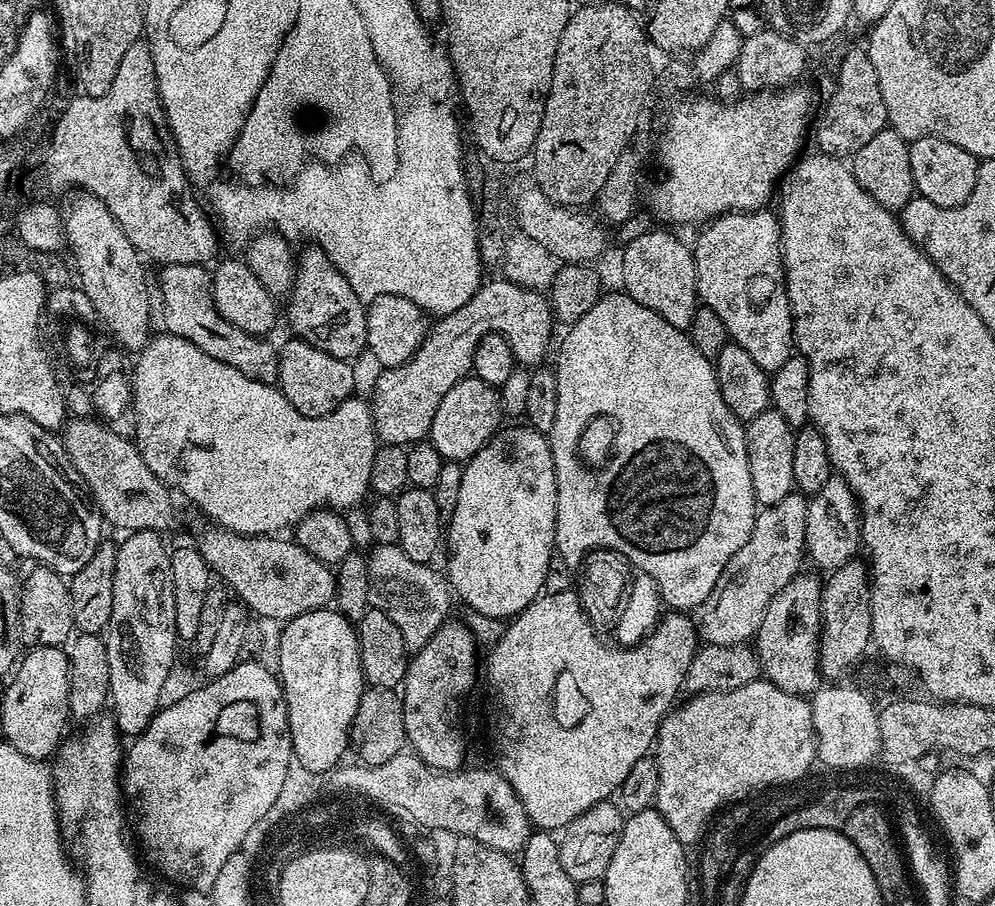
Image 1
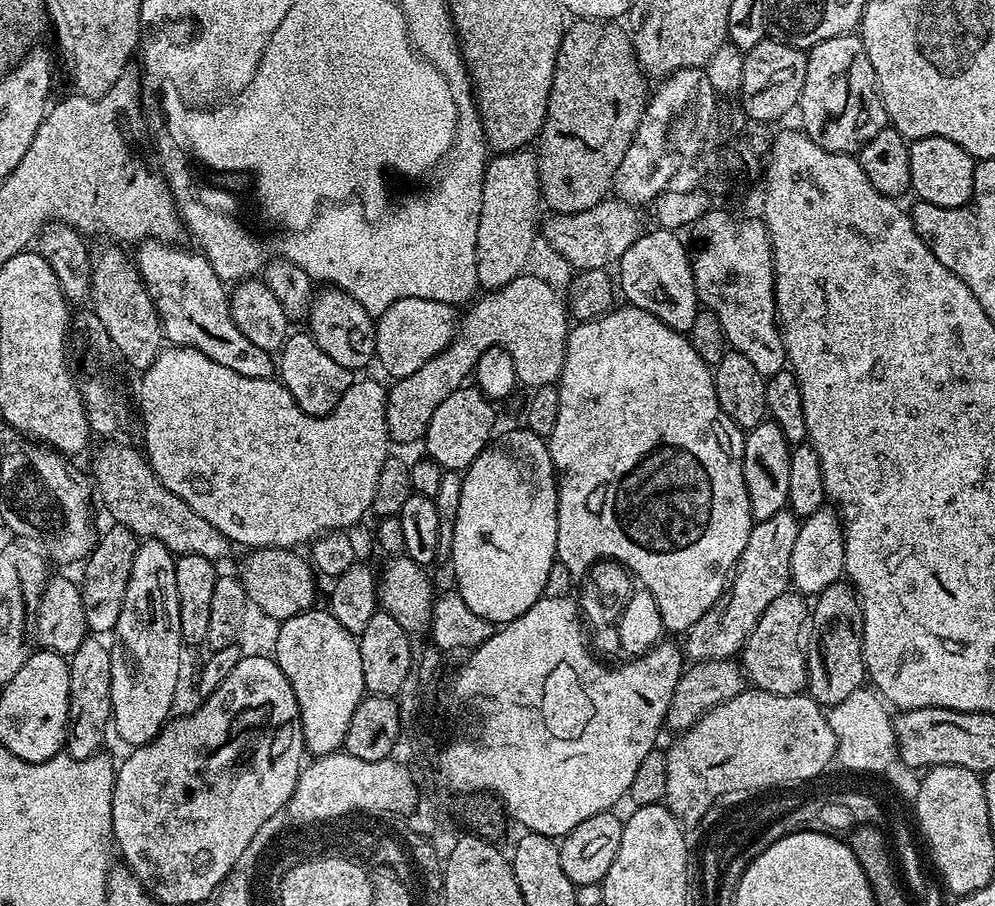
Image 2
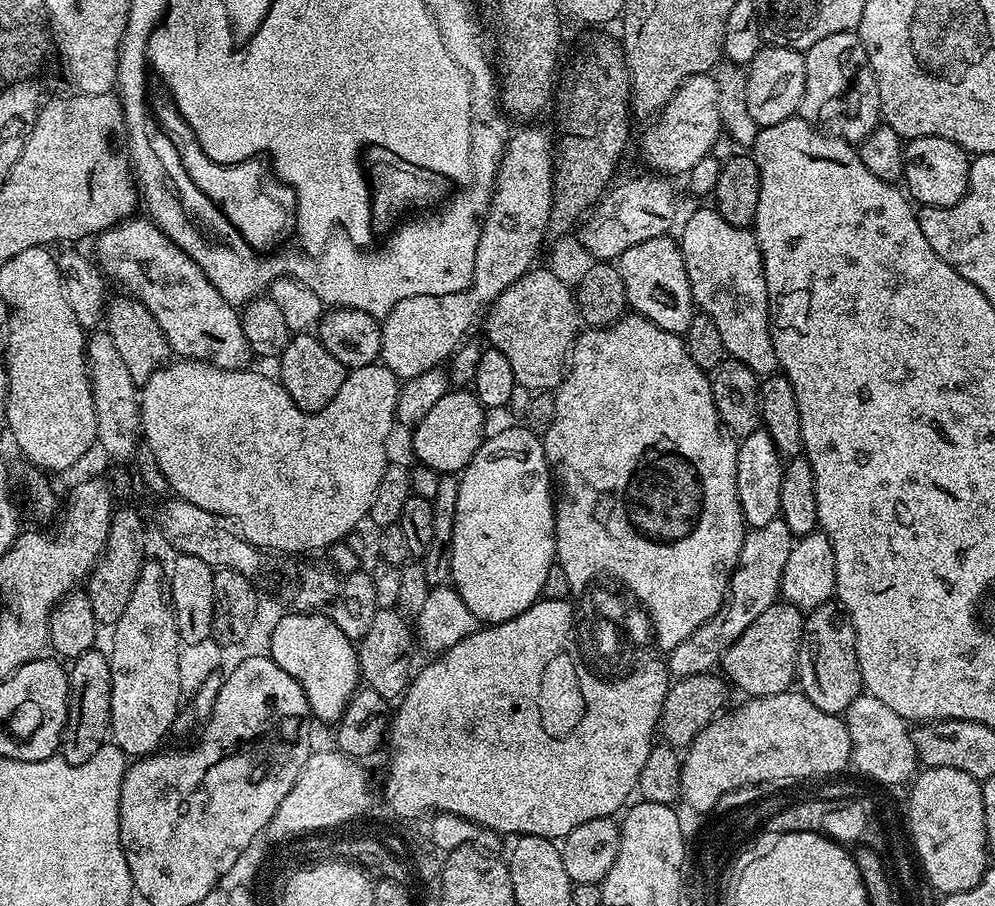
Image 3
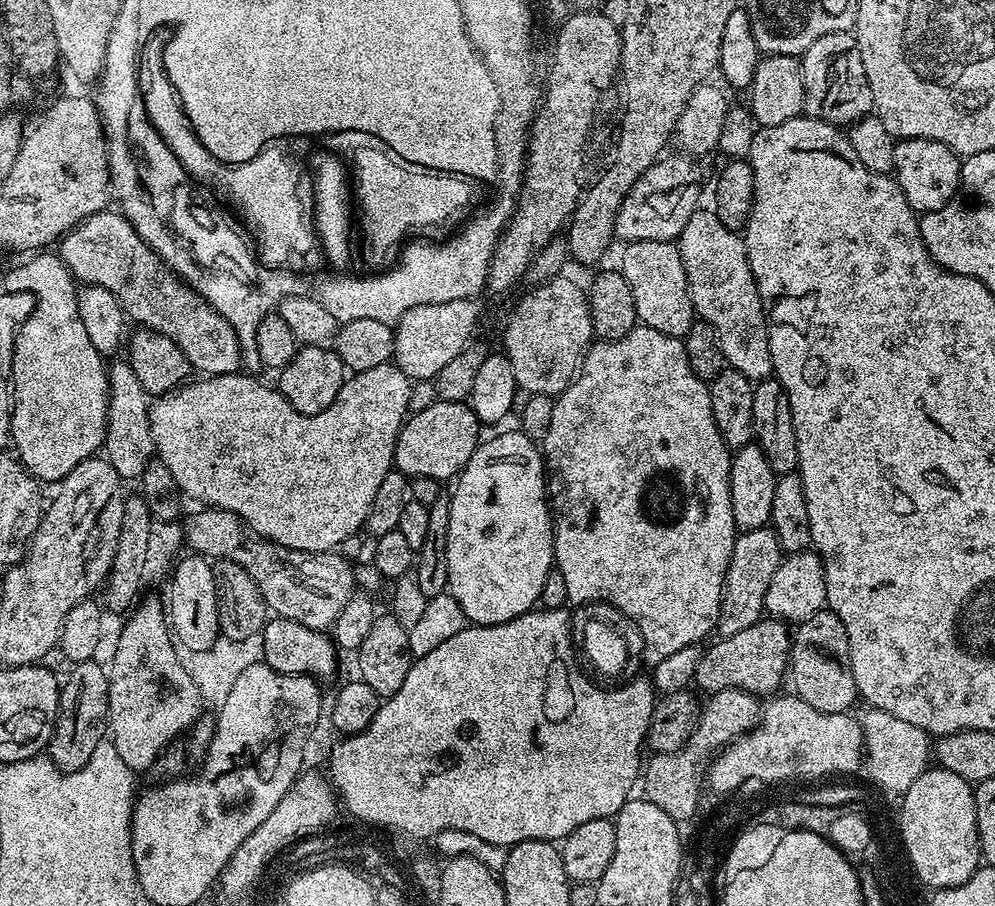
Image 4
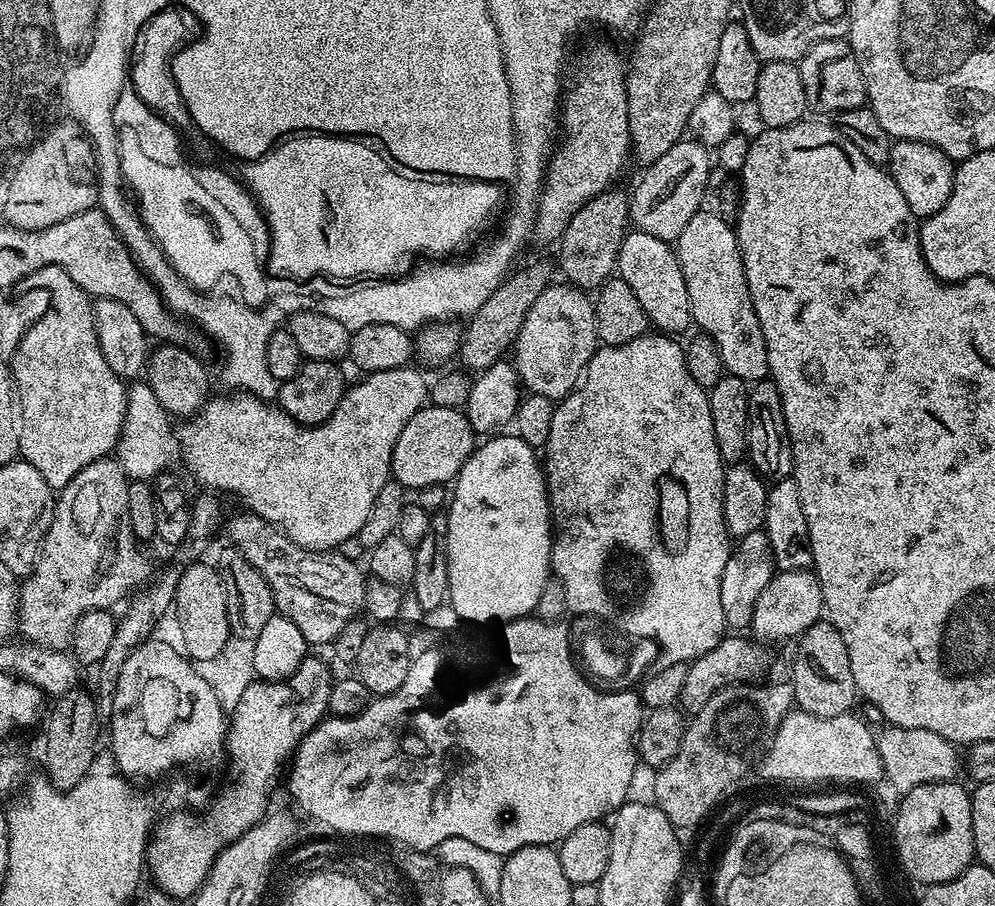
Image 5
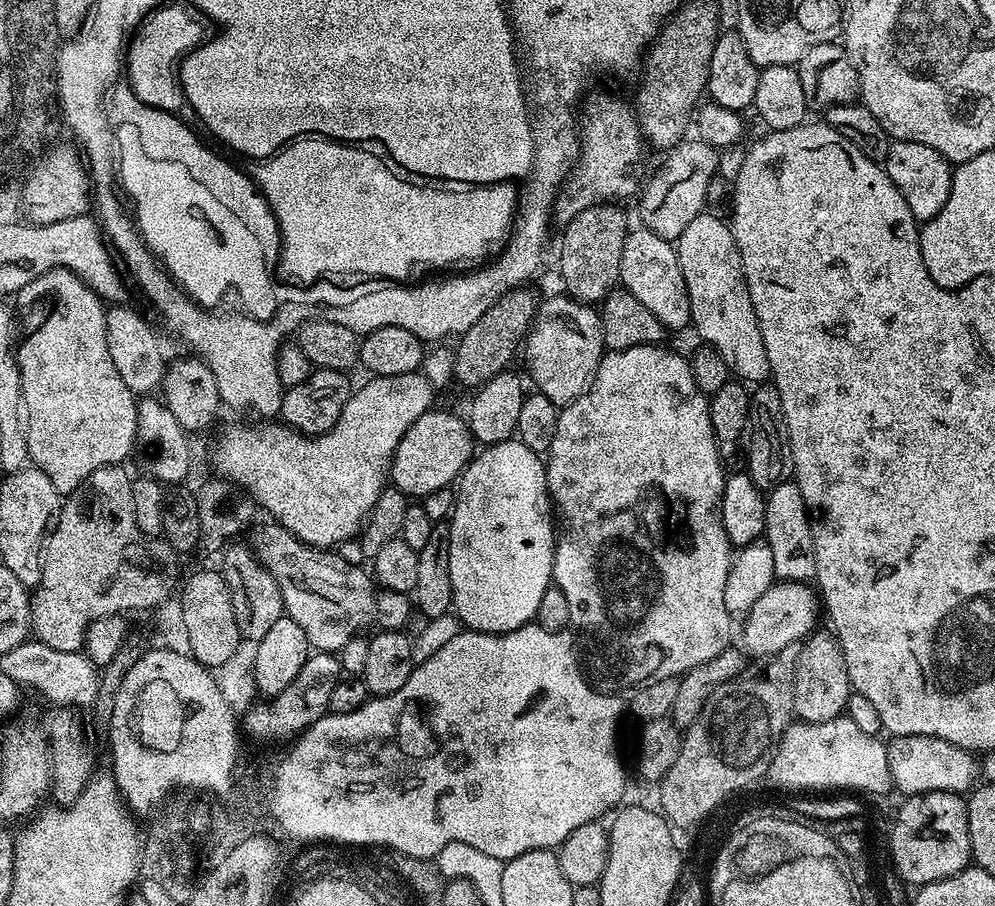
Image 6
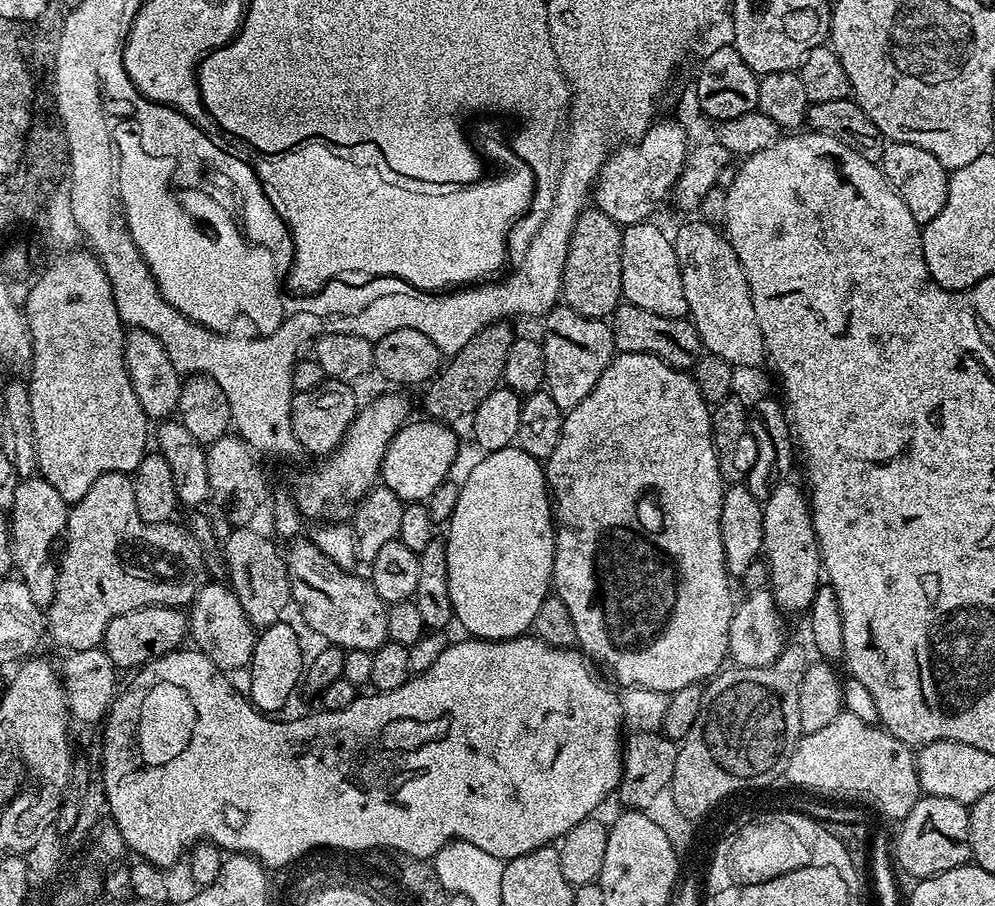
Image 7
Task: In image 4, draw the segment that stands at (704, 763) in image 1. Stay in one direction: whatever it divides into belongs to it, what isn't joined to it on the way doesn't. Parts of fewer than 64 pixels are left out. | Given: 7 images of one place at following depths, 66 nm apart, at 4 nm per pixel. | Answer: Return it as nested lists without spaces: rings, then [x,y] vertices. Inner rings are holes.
[[[795,694],[779,696],[769,699],[763,705],[761,723],[724,749],[726,754],[723,759],[720,759],[717,767],[712,768],[711,779],[716,788],[732,788],[732,785],[739,784],[745,777],[811,775],[812,772],[831,771],[832,768],[855,767],[857,756],[859,756],[860,735],[864,732],[861,721],[857,717],[855,720],[848,712],[814,710],[810,702],[806,702],[801,696]]]

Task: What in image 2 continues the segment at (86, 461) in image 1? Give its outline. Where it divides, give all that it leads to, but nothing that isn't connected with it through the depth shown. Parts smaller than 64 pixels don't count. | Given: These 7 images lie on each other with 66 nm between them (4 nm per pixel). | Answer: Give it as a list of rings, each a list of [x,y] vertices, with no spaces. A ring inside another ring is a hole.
[[[104,442],[92,460],[92,476],[96,479],[94,492],[104,503],[104,508],[113,517],[115,523],[130,529],[137,538],[162,542],[173,554],[201,556],[213,562],[220,559],[230,549],[230,541],[206,518],[194,514],[178,494],[166,490],[166,486],[154,474],[147,459],[139,451],[135,452],[128,444]],[[140,455],[140,456],[139,456]],[[97,492],[97,493],[96,493]]]

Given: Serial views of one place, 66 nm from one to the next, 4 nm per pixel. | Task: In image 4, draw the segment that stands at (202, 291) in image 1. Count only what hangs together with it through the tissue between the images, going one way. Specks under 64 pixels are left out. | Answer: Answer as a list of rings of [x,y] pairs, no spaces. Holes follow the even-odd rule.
[[[105,210],[82,221],[59,241],[58,255],[81,285],[102,286],[110,290],[110,294],[114,294],[114,298],[118,298],[118,302],[124,307],[129,321],[137,320],[137,325],[161,332],[166,338],[173,340],[178,350],[186,354],[189,364],[197,373],[204,376],[225,376],[241,371],[240,344],[230,322],[216,312],[193,285],[191,288],[190,285],[183,284],[180,281],[183,279],[168,267],[165,257],[156,253],[139,236],[138,230],[119,211]]]

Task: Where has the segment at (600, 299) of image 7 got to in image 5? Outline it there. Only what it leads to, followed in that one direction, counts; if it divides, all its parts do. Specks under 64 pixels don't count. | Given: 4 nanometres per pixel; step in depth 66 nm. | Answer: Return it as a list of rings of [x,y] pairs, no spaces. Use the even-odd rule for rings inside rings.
[[[609,190],[600,192],[593,200],[588,200],[570,218],[568,235],[564,237],[564,267],[573,280],[580,284],[597,285],[605,272],[617,271],[616,259],[626,233],[630,228],[629,197],[627,195]]]

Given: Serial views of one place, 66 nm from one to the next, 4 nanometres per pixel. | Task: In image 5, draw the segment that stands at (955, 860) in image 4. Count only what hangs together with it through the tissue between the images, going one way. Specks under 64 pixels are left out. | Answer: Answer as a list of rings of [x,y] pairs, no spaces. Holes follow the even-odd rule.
[[[947,780],[914,786],[905,794],[896,816],[896,856],[904,872],[920,886],[941,884],[961,876],[973,863],[972,798],[960,782]]]

